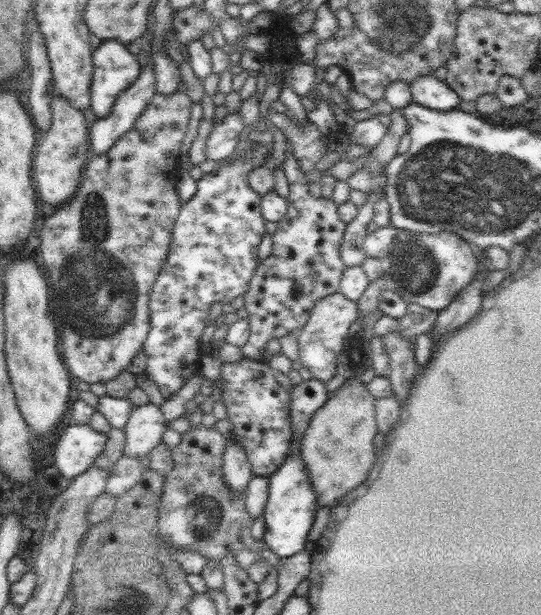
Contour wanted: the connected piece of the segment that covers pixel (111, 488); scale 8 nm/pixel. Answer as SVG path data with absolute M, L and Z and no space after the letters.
M122 454L114 467L114 471L112 471L112 475L108 477L105 493L117 498L123 496L138 482L144 470L146 468L140 462L140 458Z

